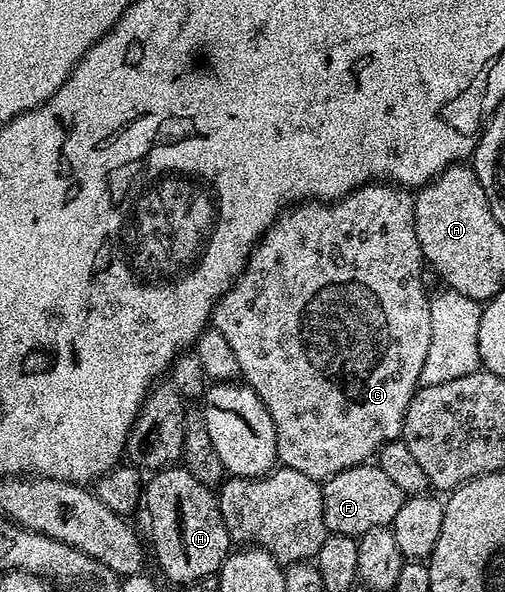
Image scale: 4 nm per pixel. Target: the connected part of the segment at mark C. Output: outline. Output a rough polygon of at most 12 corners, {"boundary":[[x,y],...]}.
{"boundary":[[415,199],[279,214],[213,327],[280,466],[403,436],[429,355]]}

